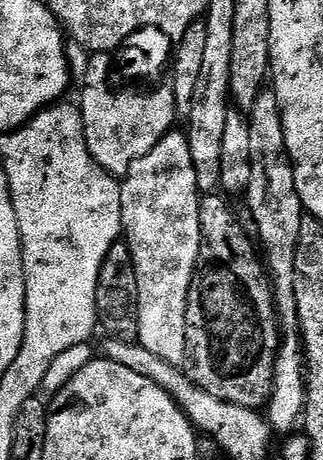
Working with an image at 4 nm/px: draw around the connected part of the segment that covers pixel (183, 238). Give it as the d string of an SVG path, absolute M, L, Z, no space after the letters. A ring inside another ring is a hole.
M156 150L146 152L123 175L120 187L120 199L124 209L123 237L126 239L128 253L132 255L132 266L136 269L136 332L138 344L146 352L179 367L188 353L189 339L186 337L186 319L188 317L188 292L192 288L192 279L196 272L198 253L198 214L194 202L188 197L194 191L191 177L183 178L180 170L172 166L168 154Z

